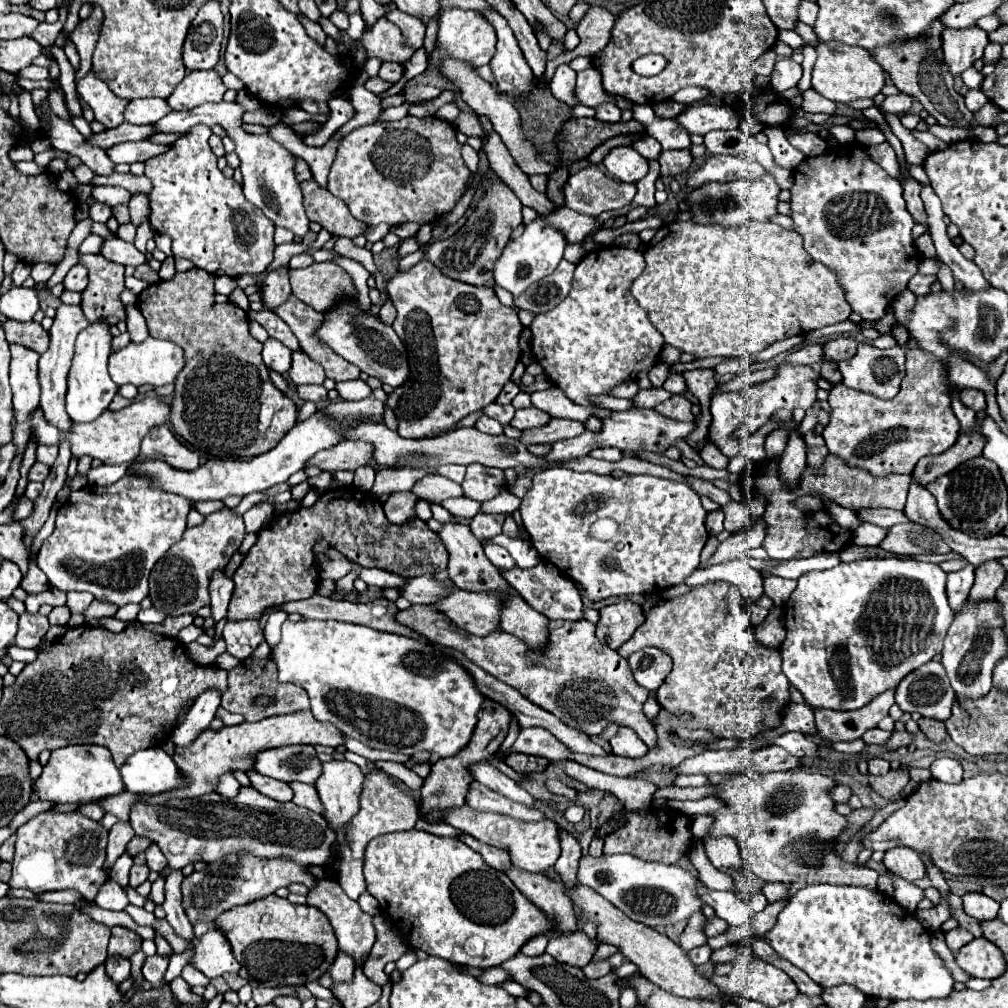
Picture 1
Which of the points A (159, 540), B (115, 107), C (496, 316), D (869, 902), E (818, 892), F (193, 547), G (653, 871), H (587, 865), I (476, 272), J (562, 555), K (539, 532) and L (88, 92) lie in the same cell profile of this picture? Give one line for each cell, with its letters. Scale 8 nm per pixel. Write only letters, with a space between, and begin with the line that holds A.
A
B L
C
D E
F
G H
I
J K

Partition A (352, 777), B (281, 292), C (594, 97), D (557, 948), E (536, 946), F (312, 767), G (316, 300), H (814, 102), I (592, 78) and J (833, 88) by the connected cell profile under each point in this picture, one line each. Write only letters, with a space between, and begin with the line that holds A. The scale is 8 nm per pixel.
A
B
C I
D
E
F
G
H
J

